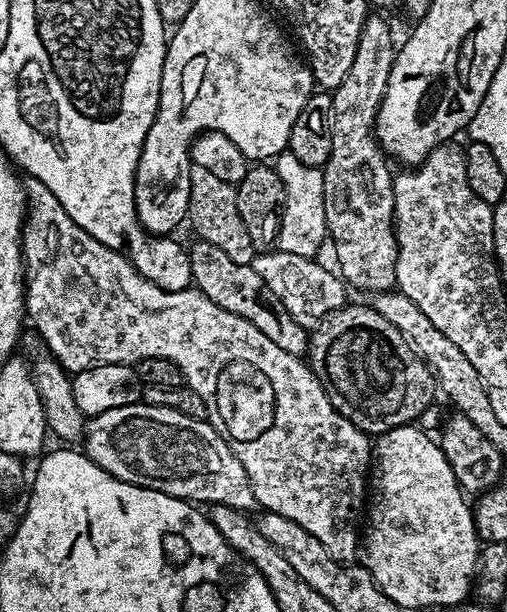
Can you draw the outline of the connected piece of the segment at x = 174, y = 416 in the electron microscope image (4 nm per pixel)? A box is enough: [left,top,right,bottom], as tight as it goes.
[85,403,256,511]

